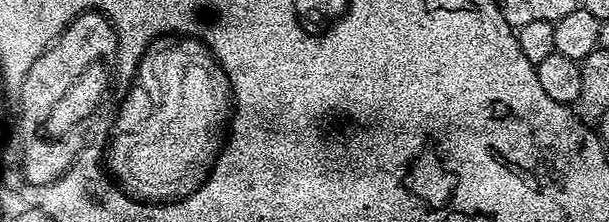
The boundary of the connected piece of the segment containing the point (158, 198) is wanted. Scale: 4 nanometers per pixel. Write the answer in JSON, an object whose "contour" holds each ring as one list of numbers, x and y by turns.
{"contour":[[170,34,162,36,153,41,146,48,143,58,137,63,137,75,134,76,132,84,128,85,125,101,117,112,117,121,113,124,113,137,109,140,109,156,107,152,107,172,110,177,119,185,126,196,132,196,134,200,159,204,182,200,184,196,190,196,195,189,201,187,201,183,209,176,217,156,221,153,222,147,227,139,227,129,231,124,231,89,227,74,221,68,221,64,213,57,209,47,192,36]]}

